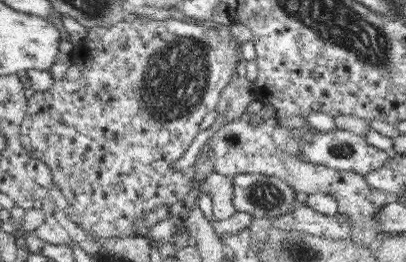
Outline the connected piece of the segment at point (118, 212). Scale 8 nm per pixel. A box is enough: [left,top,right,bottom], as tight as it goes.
[20,18,245,240]

